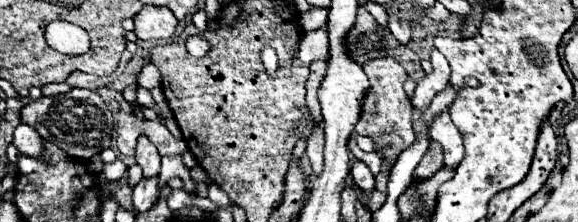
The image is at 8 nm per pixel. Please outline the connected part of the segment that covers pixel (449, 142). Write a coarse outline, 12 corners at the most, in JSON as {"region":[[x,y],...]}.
{"region":[[443,109],[429,125],[433,141],[443,145],[445,165],[457,167],[461,133]]}

